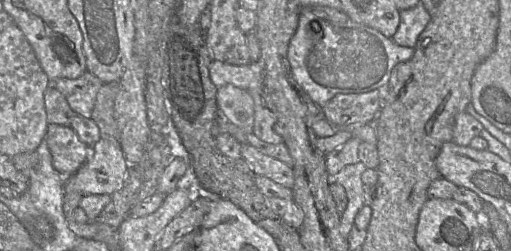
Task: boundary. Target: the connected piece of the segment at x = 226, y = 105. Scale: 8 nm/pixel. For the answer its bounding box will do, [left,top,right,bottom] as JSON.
[216,85,254,133]

